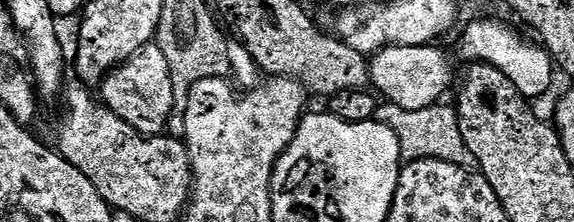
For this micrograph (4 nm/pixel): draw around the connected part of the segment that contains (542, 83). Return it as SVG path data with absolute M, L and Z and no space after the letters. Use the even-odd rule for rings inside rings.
M478 19L465 29L460 39L460 55L465 62L490 65L502 71L529 101L542 96L556 76L555 64L543 46L522 39L508 26L492 19Z

